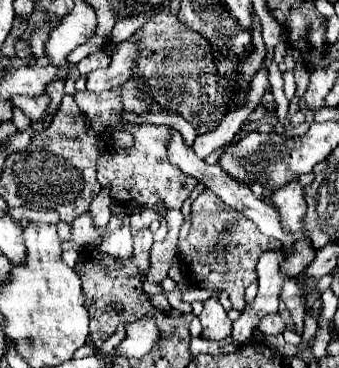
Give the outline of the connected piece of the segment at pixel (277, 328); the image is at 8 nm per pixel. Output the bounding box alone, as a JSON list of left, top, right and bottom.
[259,311,285,335]

